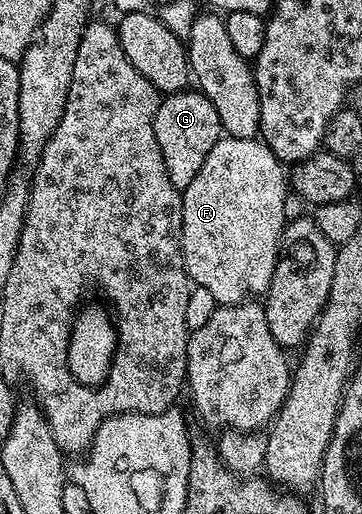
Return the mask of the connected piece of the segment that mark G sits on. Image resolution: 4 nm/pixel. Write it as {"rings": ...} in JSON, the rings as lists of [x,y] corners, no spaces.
{"rings":[[[187,87],[180,93],[167,93],[159,100],[154,134],[156,143],[160,143],[160,155],[164,155],[164,167],[168,167],[168,179],[172,179],[180,191],[196,179],[200,167],[204,167],[204,159],[208,159],[208,151],[212,151],[224,136],[216,107],[194,87]]]}

